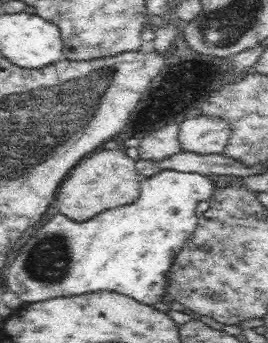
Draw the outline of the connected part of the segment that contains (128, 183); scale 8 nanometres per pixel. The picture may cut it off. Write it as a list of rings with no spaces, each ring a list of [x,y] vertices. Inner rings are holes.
[[[123,145],[118,149],[92,152],[90,157],[85,156],[69,171],[60,184],[60,191],[56,193],[54,203],[56,203],[58,211],[68,218],[79,222],[88,221],[104,210],[134,203],[141,192],[141,180],[142,177],[136,169],[135,161],[126,154]]]

